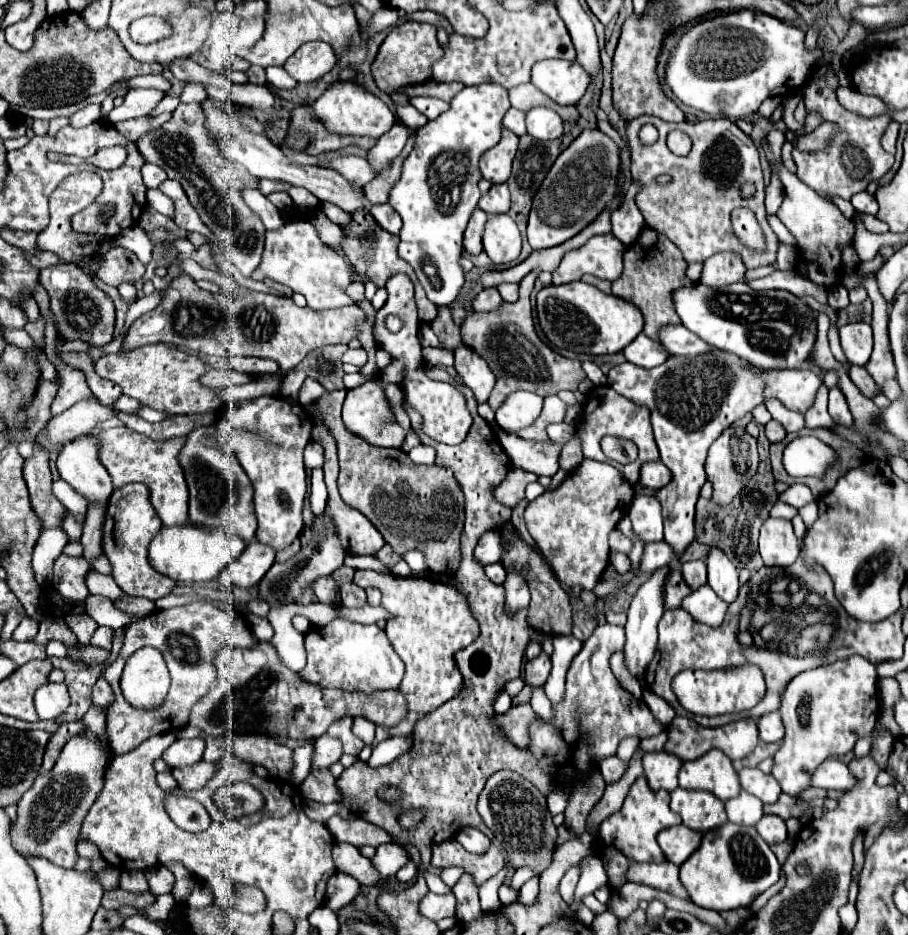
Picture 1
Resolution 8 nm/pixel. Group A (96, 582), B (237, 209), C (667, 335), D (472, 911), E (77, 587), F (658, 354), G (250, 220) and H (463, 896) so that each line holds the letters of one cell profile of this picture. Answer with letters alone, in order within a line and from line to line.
A
B G
C
D H
E
F

